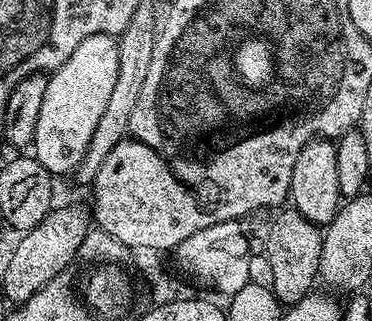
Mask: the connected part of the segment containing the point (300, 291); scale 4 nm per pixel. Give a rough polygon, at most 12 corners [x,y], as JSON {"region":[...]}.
{"region":[[281,209],[265,235],[267,283],[282,305],[310,295],[323,231]]}

